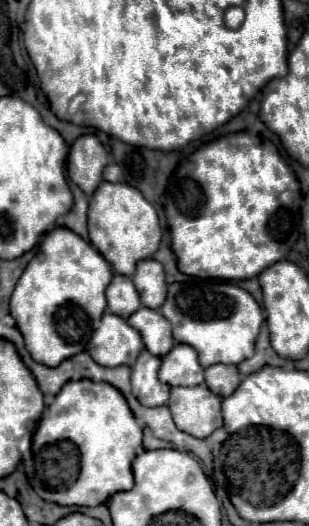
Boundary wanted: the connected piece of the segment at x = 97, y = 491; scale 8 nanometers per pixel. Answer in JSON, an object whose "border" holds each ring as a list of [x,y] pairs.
{"border":[[[71,380],[63,386],[63,390],[55,396],[55,402],[45,408],[43,418],[33,434],[31,448],[37,453],[43,447],[61,440],[65,440],[65,444],[69,446],[69,460],[79,460],[81,452],[81,472],[79,478],[75,478],[75,484],[51,478],[45,480],[43,476],[43,484],[47,490],[37,488],[37,494],[43,500],[61,506],[99,506],[105,504],[115,492],[125,492],[133,488],[131,462],[135,458],[135,448],[141,446],[141,428],[137,426],[135,416],[131,414],[123,394],[111,384]]]}

